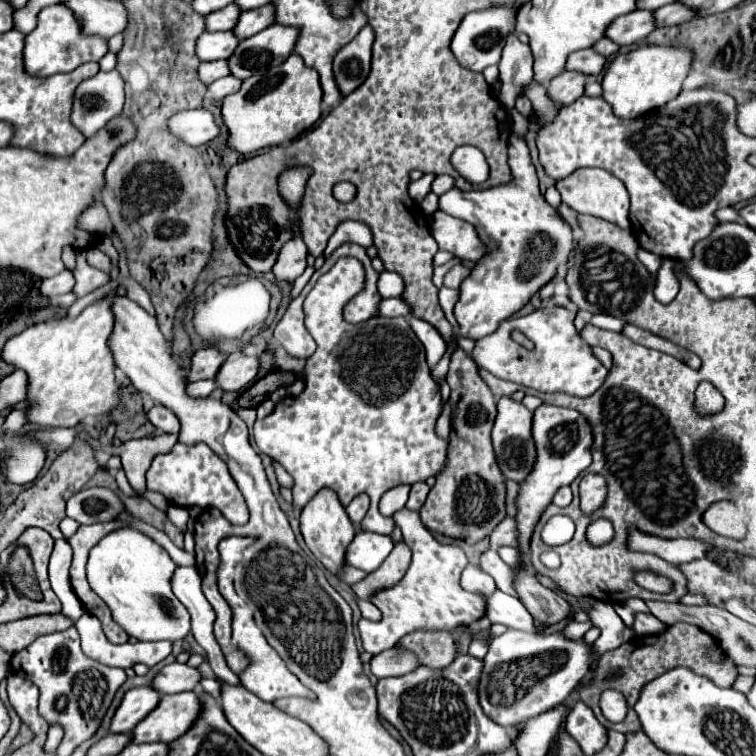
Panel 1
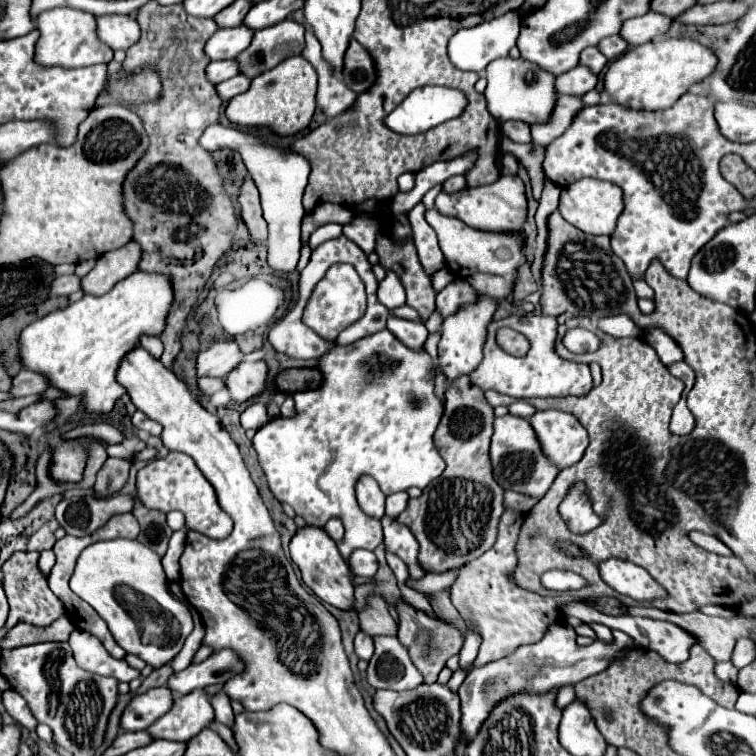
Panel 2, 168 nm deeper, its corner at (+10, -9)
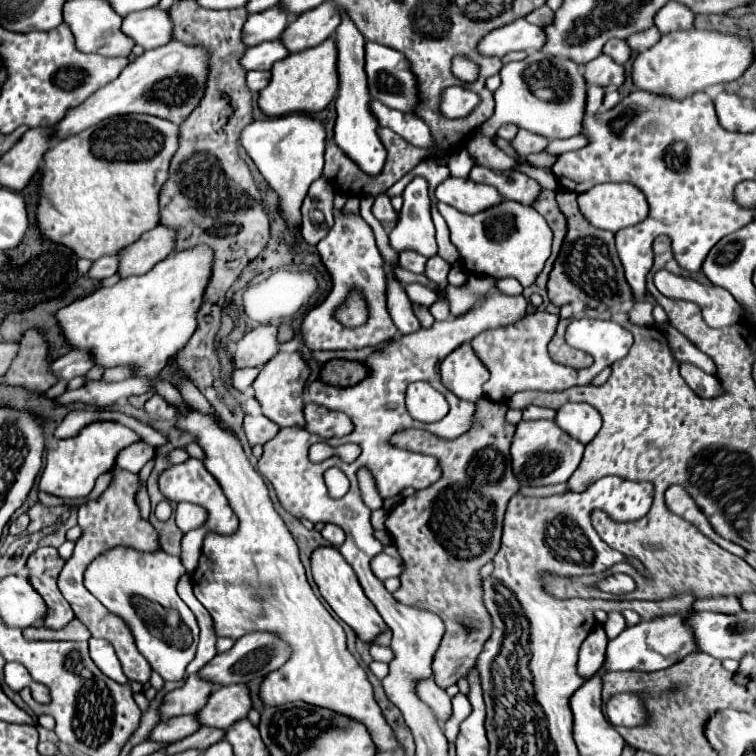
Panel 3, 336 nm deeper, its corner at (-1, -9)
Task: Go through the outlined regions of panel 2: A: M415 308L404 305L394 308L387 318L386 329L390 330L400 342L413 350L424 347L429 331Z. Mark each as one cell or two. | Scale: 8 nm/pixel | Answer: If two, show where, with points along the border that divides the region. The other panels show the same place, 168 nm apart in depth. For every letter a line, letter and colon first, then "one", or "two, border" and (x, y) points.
A: two, border (390, 312), (406, 319), (419, 319)

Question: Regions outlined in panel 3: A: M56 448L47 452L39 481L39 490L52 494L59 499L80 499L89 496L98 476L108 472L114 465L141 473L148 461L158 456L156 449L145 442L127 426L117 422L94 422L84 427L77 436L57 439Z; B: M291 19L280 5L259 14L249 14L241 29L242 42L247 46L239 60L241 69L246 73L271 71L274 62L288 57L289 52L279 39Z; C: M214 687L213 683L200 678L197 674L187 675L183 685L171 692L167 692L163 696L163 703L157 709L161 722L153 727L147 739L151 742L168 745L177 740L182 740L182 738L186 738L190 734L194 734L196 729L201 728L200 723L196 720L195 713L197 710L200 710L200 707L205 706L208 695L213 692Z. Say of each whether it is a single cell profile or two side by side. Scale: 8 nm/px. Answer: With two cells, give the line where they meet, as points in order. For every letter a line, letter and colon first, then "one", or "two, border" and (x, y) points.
A: two, border (138, 441), (136, 440), (124, 447), (117, 454), (114, 460), (115, 464)
B: two, border (278, 39), (262, 41), (247, 48)
C: two, border (194, 715), (190, 713), (161, 719)

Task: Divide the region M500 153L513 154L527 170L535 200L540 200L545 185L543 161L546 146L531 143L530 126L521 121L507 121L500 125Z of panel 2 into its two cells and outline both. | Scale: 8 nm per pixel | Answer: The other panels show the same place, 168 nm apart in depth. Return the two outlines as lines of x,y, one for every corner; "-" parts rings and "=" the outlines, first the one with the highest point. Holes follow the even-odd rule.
507,121
500,125
500,133
517,143
530,143
530,126
521,121
=
500,135
500,149
501,154
513,154
527,170
533,189
533,196
535,200
540,200
542,190
545,185
545,174
543,168
543,161
546,156
546,146
534,145
530,143
513,142
508,137

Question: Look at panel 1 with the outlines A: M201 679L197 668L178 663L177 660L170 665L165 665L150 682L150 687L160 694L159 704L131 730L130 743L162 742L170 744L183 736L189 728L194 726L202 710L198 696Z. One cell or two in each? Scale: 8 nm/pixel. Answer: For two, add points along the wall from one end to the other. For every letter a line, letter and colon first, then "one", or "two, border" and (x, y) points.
A: two, border (197, 691), (194, 689), (160, 695)

